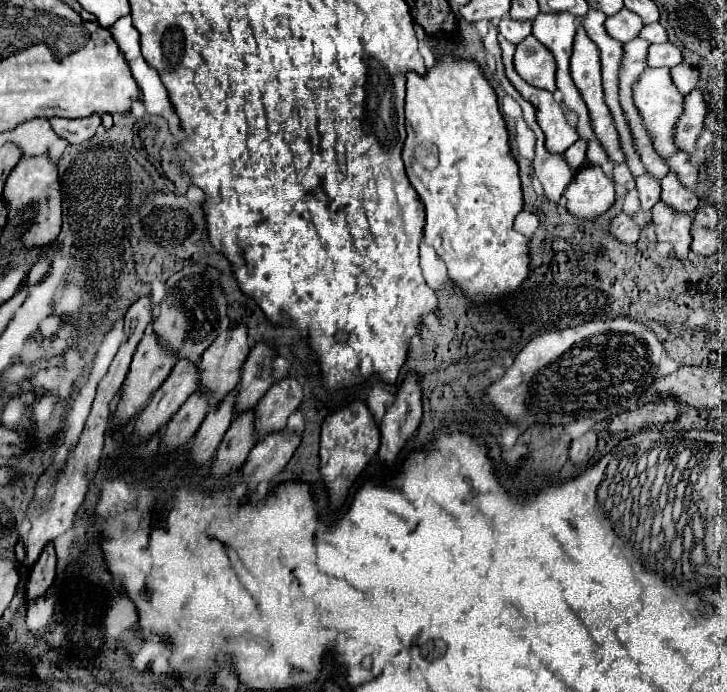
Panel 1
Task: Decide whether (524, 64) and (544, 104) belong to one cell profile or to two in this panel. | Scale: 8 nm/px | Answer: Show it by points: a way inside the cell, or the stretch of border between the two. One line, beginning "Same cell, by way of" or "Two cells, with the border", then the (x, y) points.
Two cells, with the border (516, 45), (514, 65), (519, 76), (522, 76), (523, 80), (531, 86), (553, 93)

